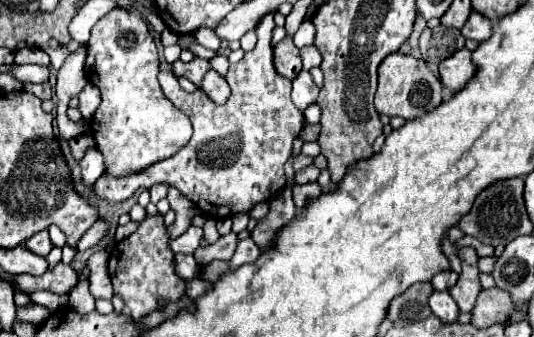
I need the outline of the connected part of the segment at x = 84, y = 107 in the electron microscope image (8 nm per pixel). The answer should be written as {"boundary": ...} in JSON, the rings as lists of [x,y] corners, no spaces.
{"boundary":[[[88,82],[86,88],[78,94],[78,98],[80,98],[80,112],[82,112],[82,116],[86,120],[90,120],[94,116],[96,108],[98,108],[98,104],[100,104],[100,90],[94,84]]]}

